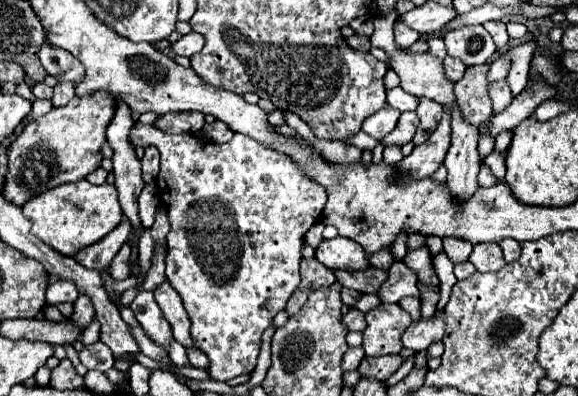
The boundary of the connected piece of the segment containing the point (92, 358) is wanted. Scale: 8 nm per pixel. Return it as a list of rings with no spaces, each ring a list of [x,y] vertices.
[[[95,342],[93,346],[87,346],[79,352],[79,358],[83,362],[83,366],[87,366],[87,370],[99,370],[99,372],[107,372],[109,368],[113,368],[113,352],[109,352],[109,348],[105,348],[103,342]]]

